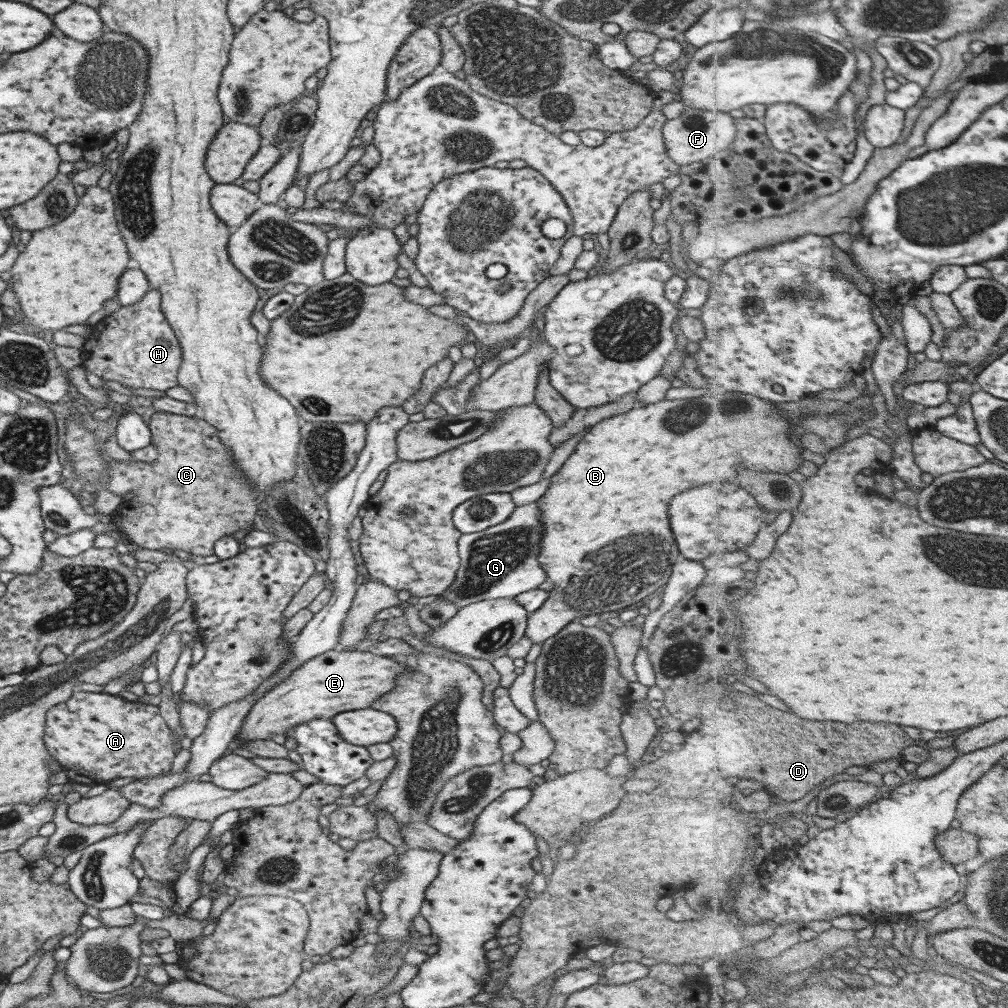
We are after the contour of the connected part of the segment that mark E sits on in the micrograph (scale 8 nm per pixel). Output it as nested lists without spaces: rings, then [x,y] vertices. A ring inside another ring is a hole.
[[[334,648],[302,663],[282,683],[272,687],[252,705],[241,729],[239,748],[254,740],[272,740],[275,735],[288,735],[291,728],[316,718],[332,719],[336,714],[372,707],[382,694],[396,687],[396,676],[408,673],[410,667],[373,649],[346,651]]]

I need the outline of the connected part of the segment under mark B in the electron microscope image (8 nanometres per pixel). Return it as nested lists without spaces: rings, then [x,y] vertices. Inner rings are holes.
[[[709,390],[697,393],[693,400],[664,399],[632,408],[591,426],[562,468],[552,476],[546,492],[537,500],[544,527],[537,561],[554,588],[548,591],[544,604],[527,618],[525,634],[528,638],[533,643],[542,644],[574,618],[612,610],[618,612],[666,584],[673,564],[682,560],[668,526],[668,502],[678,492],[708,482],[728,482],[738,478],[736,468],[744,464],[766,472],[776,470],[788,474],[798,470],[804,460],[804,450],[798,446],[802,443],[790,440],[790,430],[794,430],[792,422],[784,420],[780,410],[768,406],[776,403],[780,402],[764,402],[764,398],[749,397],[745,393]],[[748,404],[756,404],[752,414],[748,414]]]

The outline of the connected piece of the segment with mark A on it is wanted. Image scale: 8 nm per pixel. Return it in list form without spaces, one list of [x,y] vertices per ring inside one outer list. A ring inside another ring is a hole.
[[[74,692],[68,702],[52,706],[46,715],[44,745],[48,755],[59,762],[70,783],[98,785],[116,778],[162,776],[172,768],[177,755],[175,736],[160,715],[159,707],[140,702],[128,702],[120,696],[98,692]]]

